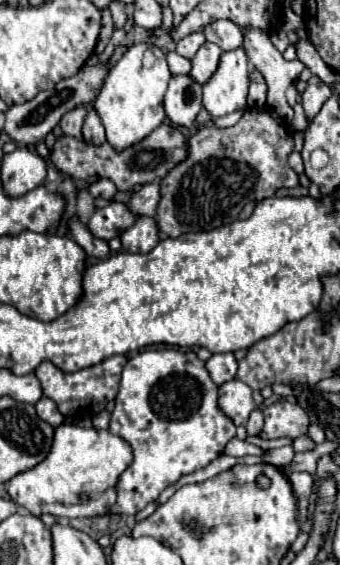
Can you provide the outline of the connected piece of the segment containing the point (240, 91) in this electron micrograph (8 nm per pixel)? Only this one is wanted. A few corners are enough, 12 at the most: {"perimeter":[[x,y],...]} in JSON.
{"perimeter":[[244,50],[222,52],[204,86],[204,108],[224,116],[246,106]]}

